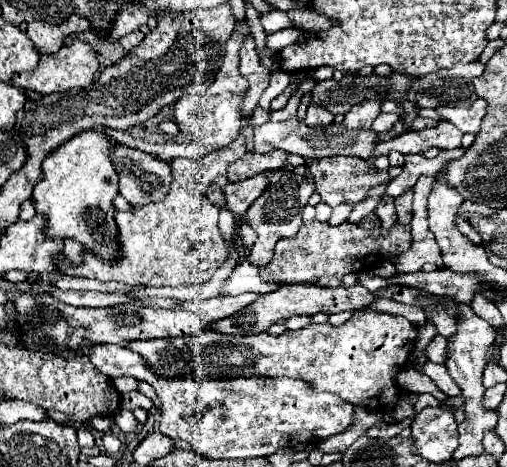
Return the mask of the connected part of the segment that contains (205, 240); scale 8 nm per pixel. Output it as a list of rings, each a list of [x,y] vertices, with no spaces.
[[[240,131],[238,139],[232,141],[218,155],[206,155],[200,161],[190,161],[178,157],[170,163],[174,181],[170,193],[164,201],[156,205],[134,207],[132,211],[118,211],[114,219],[120,229],[120,245],[122,259],[120,261],[100,261],[90,251],[84,251],[84,263],[80,267],[70,265],[68,261],[58,261],[58,269],[64,275],[72,277],[88,277],[100,281],[122,281],[122,283],[142,283],[148,287],[162,285],[198,285],[206,283],[216,267],[226,259],[226,241],[218,227],[218,207],[212,205],[206,197],[206,189],[210,183],[228,181],[226,167],[238,161],[246,153],[246,139]]]

